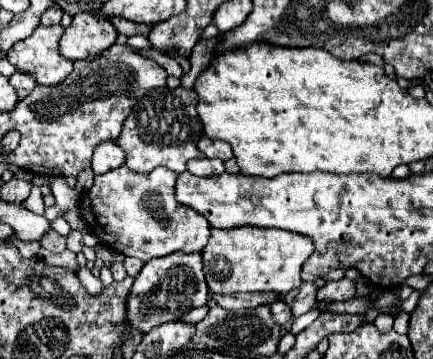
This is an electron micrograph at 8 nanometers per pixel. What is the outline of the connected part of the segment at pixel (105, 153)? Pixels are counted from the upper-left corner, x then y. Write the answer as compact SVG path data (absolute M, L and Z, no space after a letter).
M102 141L92 155L92 171L94 173L106 173L110 169L116 169L124 163L122 149L114 141Z

